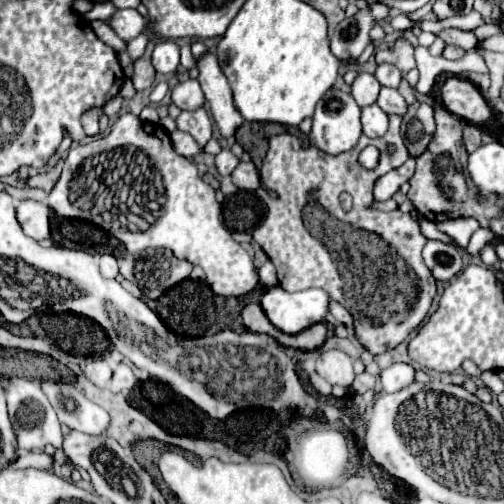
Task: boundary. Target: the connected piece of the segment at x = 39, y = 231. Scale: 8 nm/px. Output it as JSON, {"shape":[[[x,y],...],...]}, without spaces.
{"shape":[[[22,200],[16,206],[16,216],[24,234],[34,240],[44,240],[50,236],[48,214],[50,214],[50,208],[36,200]]]}

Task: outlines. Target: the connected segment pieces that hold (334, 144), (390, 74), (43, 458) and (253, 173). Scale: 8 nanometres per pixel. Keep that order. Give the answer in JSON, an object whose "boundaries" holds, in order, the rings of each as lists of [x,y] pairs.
{"boundaries":[[[[330,88],[312,116],[312,144],[328,154],[340,154],[352,150],[360,134],[360,106],[352,94]]],[[[380,64],[376,70],[376,78],[380,84],[386,84],[390,88],[398,88],[402,82],[402,72],[392,64]]],[[[26,452],[26,454],[22,454],[22,456],[14,462],[14,468],[50,468],[50,464],[52,464],[52,456]]],[[[240,162],[236,170],[232,172],[232,182],[240,190],[258,190],[260,188],[260,176],[254,166],[254,162]]]]}

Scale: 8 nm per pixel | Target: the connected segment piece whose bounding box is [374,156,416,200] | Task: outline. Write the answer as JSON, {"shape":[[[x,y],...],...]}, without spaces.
{"shape":[[[408,156],[408,160],[404,162],[404,166],[394,168],[394,170],[390,170],[388,174],[380,176],[380,178],[376,180],[374,198],[376,198],[376,200],[388,200],[388,198],[392,198],[392,196],[398,192],[400,184],[406,182],[406,180],[410,180],[410,176],[414,174],[414,168],[416,168],[416,158],[414,158],[414,156]]]}

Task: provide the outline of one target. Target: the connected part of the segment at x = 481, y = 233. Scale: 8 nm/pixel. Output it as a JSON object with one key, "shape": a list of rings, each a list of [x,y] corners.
{"shape":[[[478,228],[478,230],[472,234],[470,242],[468,242],[468,252],[470,252],[472,256],[476,256],[478,250],[480,250],[482,246],[490,244],[494,238],[496,238],[496,236],[494,236],[494,232],[492,232],[490,228]]]}

